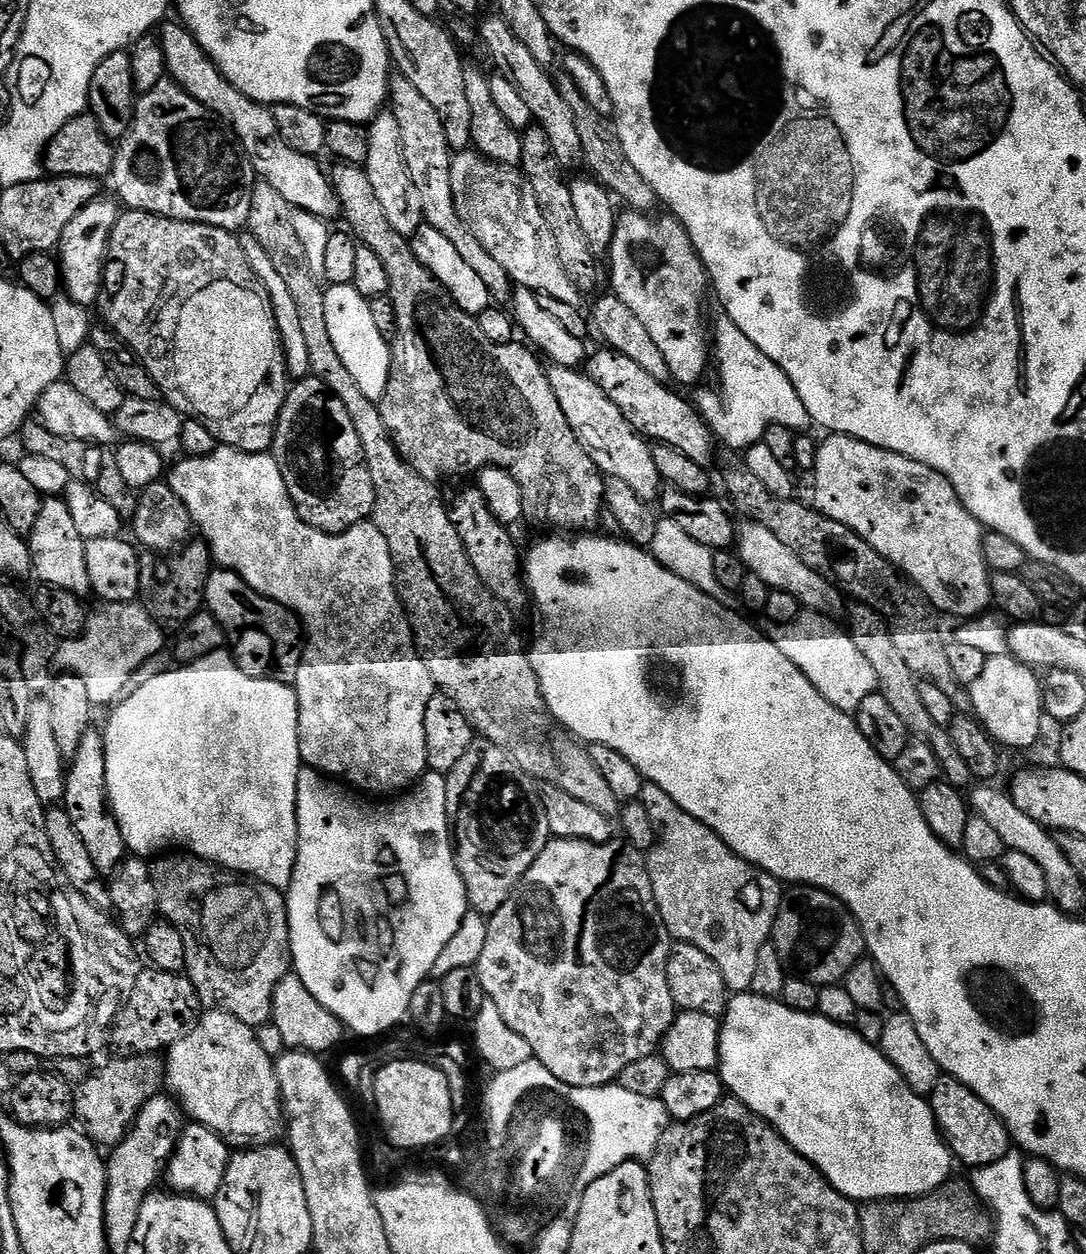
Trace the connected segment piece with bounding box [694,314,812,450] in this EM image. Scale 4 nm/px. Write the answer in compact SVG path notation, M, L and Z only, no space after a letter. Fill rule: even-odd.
M720 314L714 324L714 364L720 367L720 396L716 392L704 392L695 397L694 403L708 421L713 433L724 439L723 447L728 450L747 450L754 444L763 441L766 430L770 426L786 426L793 430L809 427L812 424L806 406L802 406L802 398L798 398L798 390L786 378L782 369L734 322L727 314Z

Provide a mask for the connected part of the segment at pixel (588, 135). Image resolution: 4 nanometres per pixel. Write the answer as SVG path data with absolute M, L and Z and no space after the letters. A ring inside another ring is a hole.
M563 74L555 77L558 90L562 94L562 99L570 105L570 110L574 114L574 123L578 130L578 139L582 142L582 150L584 151L583 163L588 164L588 168L593 177L598 180L617 201L625 200L629 209L643 212L645 214L653 211L652 207L657 207L656 192L650 186L650 182L646 182L646 178L642 178L642 174L638 174L638 170L634 170L630 158L626 158L626 154L620 149L619 139L610 127L609 121L594 110L594 106L590 106L590 102L586 102L586 98L582 98L578 86L574 86L573 80Z

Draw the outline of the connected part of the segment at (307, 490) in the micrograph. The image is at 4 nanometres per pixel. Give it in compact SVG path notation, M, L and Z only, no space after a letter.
M309 374L289 387L288 397L276 423L276 432L272 435L270 455L278 462L278 470L282 470L286 490L297 514L312 528L335 534L350 530L355 524L365 523L371 517L374 482L364 461L362 438L358 438L358 430L354 430L354 422L350 422L350 410L346 410L340 399L328 391L319 376Z

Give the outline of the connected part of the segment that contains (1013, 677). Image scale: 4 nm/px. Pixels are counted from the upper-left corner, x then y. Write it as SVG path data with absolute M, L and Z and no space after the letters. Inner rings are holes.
M1011 654L989 656L986 670L982 670L978 682L970 685L970 695L972 698L971 711L997 745L1003 746L1005 749L1007 749L1006 747L1028 748L1039 738L1040 720L1042 721L1042 680L1029 665L1024 664L1021 660L1016 660Z

